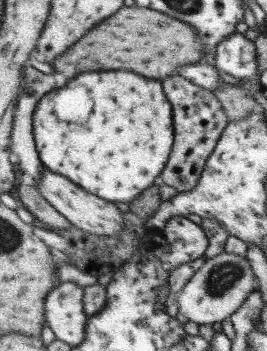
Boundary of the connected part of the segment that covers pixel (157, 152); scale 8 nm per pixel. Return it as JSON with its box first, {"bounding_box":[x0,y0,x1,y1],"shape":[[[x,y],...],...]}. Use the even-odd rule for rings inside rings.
{"bounding_box":[33,71,174,203],"shape":[[[92,71],[42,97],[33,113],[33,136],[44,166],[106,201],[128,203],[162,176],[174,145],[173,109],[162,91],[162,83],[156,79],[146,79],[132,71]],[[98,97],[124,101],[84,101]]]}

